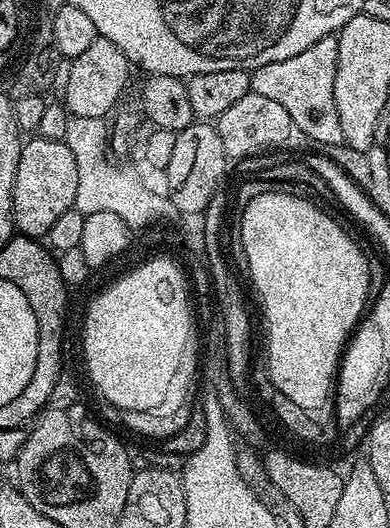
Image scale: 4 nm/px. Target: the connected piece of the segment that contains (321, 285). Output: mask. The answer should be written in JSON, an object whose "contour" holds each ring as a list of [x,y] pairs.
{"contour":[[[272,193],[255,197],[240,212],[241,247],[265,306],[263,327],[269,343],[269,379],[278,392],[304,411],[320,411],[323,404],[330,402],[342,352],[367,311],[369,259],[329,214],[326,208],[302,197]]]}

